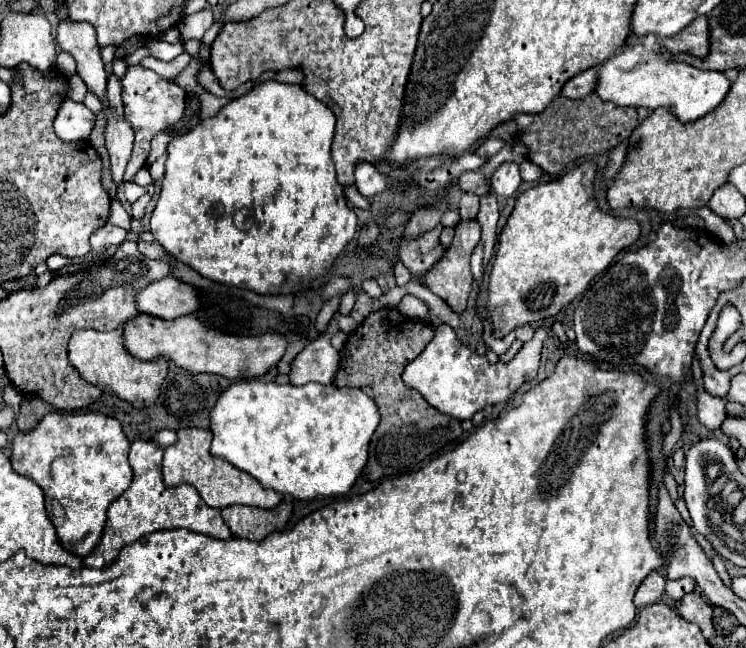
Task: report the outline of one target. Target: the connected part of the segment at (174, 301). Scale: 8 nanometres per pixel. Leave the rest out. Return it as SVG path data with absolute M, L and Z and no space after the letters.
M174 276L152 282L138 296L138 310L164 320L176 320L184 314L194 314L202 306L200 292Z

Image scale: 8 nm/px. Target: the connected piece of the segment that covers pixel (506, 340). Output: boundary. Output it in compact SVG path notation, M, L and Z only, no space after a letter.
M487 317L482 318L483 339L485 343L498 355L505 353L516 340L516 331L513 330L502 338L494 338L491 333L491 324Z

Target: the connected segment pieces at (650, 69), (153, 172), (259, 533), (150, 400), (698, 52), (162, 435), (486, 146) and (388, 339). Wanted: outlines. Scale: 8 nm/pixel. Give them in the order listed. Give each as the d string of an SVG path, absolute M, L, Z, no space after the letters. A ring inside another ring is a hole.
M636 44L628 50L618 52L600 68L600 80L596 84L596 94L612 102L616 106L642 106L648 110L656 110L660 106L668 108L680 122L692 122L714 108L720 106L720 102L730 92L730 80L722 72L712 70L700 70L692 68L690 64L672 62L664 52L656 54L654 50Z
M166 154L158 158L149 168L152 182L155 183L161 179L165 173Z
M280 502L272 510L252 506L228 506L222 510L222 518L232 534L246 540L262 540L264 536L282 530L290 514L292 508L286 502Z
M80 330L80 332L74 332L70 346L68 346L68 352L70 352L70 362L78 368L82 378L88 380L90 384L98 386L102 392L108 390L108 392L116 394L118 398L128 400L136 408L152 406L158 400L160 388L162 388L166 372L168 372L168 362L164 358L158 358L152 362L142 362L142 360L132 358L122 346L120 330L112 330L112 332Z
M706 16L696 18L692 24L688 24L688 28L684 28L682 32L678 32L676 36L664 38L660 44L662 44L662 48L666 48L672 54L686 52L686 54L692 54L696 58L706 56L706 52L710 48L708 18Z
M160 430L152 440L154 440L160 448L166 448L166 446L170 446L170 444L176 440L176 432L174 432L174 430Z
M488 138L488 140L484 140L484 142L476 148L476 154L478 154L478 156L494 156L502 146L504 146L502 140Z
M384 308L370 314L354 334L350 334L344 346L344 360L336 374L336 386L360 386L370 388L372 398L380 410L380 426L370 442L370 458L362 476L370 482L406 476L418 470L428 456L446 454L456 448L462 438L460 422L432 408L420 392L408 388L400 374L428 344L432 328L426 322L410 320L394 308Z

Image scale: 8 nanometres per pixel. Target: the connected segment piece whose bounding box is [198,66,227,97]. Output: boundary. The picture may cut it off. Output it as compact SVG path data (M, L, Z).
M206 66L202 72L200 72L200 76L198 76L198 80L200 80L200 86L204 86L208 92L212 92L214 96L218 97L226 97L227 94L220 88L220 84L216 82L216 78L214 78L214 74L210 72L210 68Z

